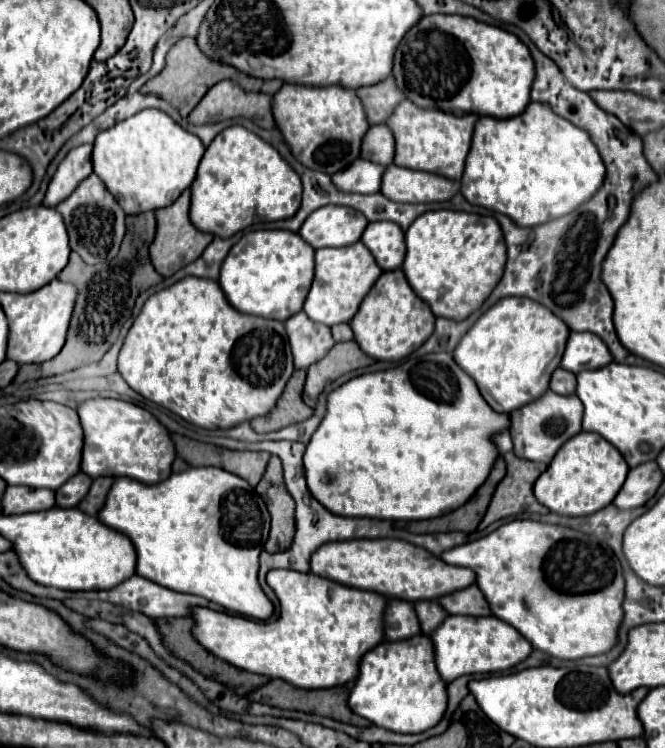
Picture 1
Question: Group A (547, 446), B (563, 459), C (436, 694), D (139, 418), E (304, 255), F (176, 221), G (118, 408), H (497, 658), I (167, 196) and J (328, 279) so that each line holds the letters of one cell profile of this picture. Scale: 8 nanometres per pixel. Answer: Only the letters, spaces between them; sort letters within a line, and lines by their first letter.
A
B
C
D G
E
F
H
I
J

